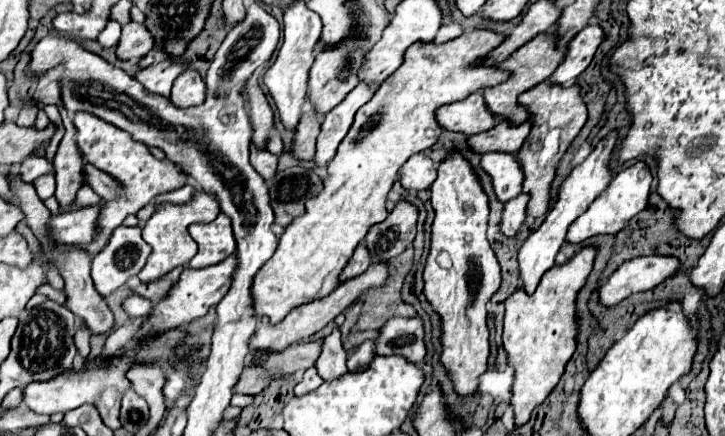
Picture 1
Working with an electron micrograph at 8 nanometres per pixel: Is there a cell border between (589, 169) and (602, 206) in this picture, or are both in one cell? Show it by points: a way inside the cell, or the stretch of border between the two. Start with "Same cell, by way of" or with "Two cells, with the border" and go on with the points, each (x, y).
Two cells, with the border (566, 242), (566, 236), (572, 222), (586, 212), (588, 206), (598, 196), (601, 196), (608, 190), (608, 186), (610, 186), (615, 176)

